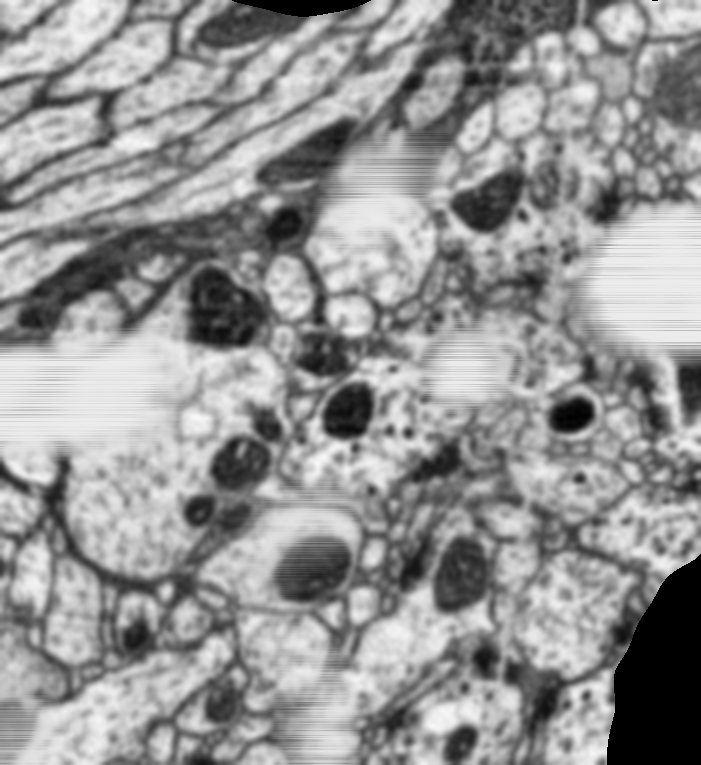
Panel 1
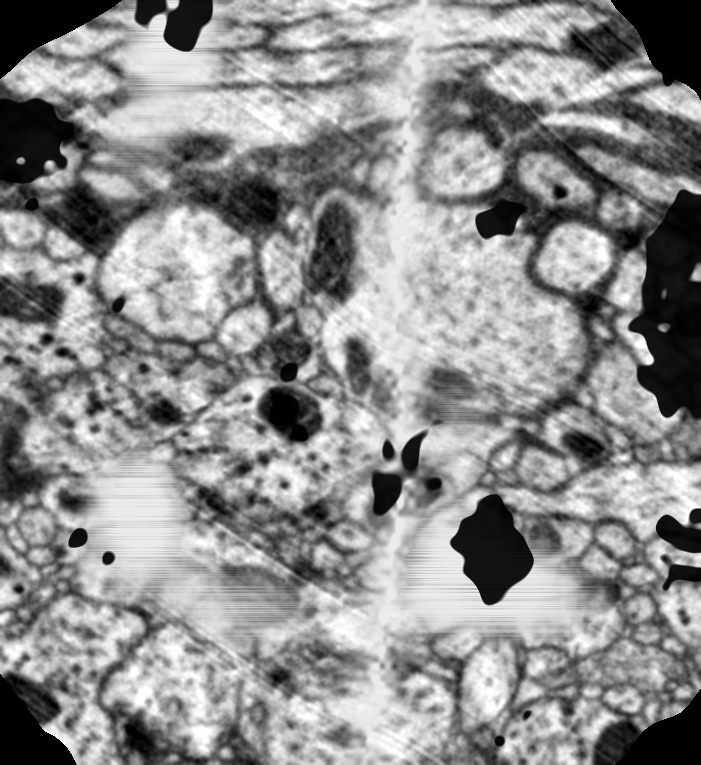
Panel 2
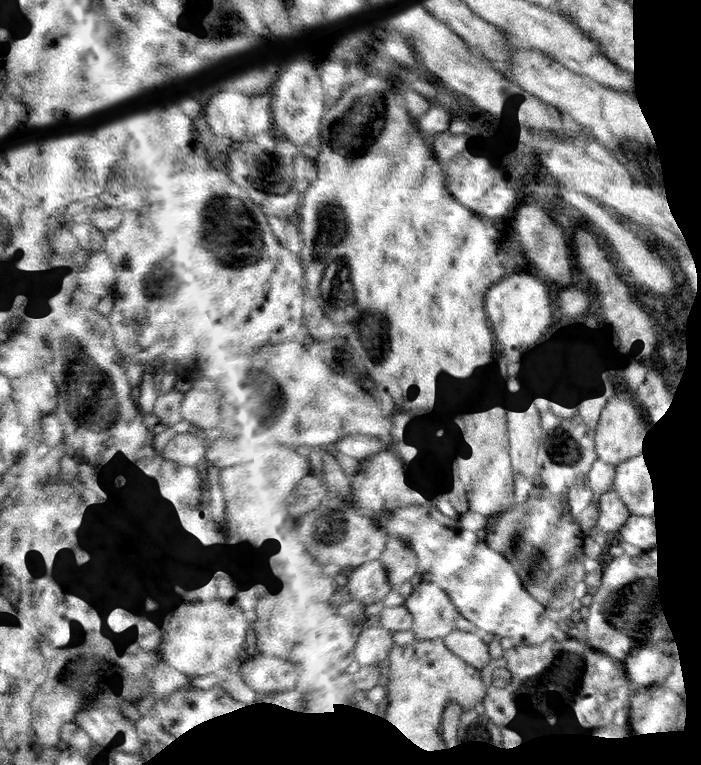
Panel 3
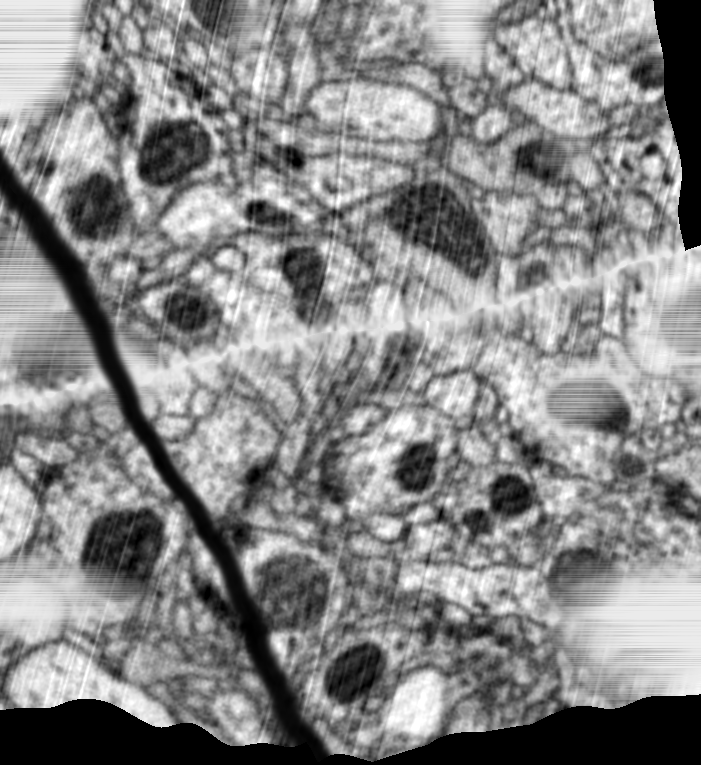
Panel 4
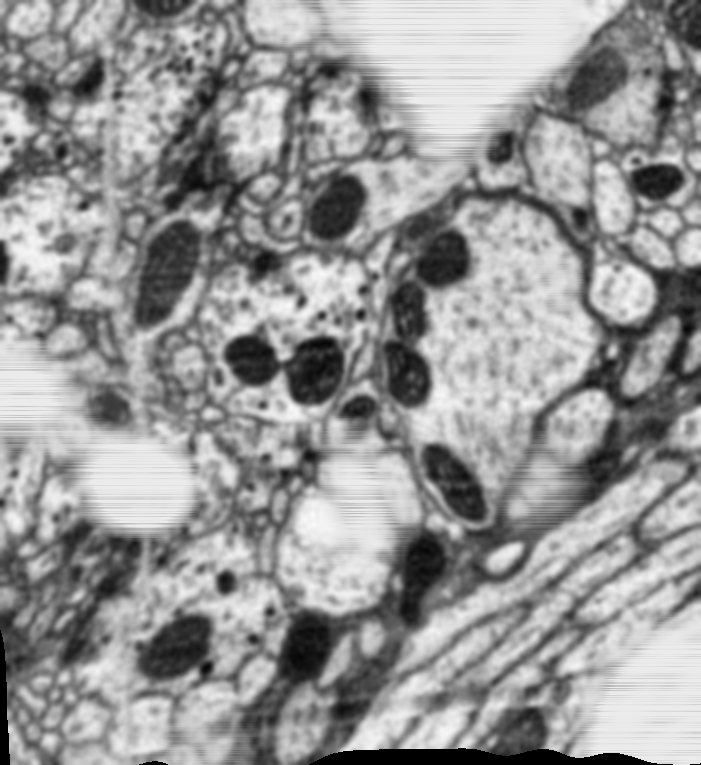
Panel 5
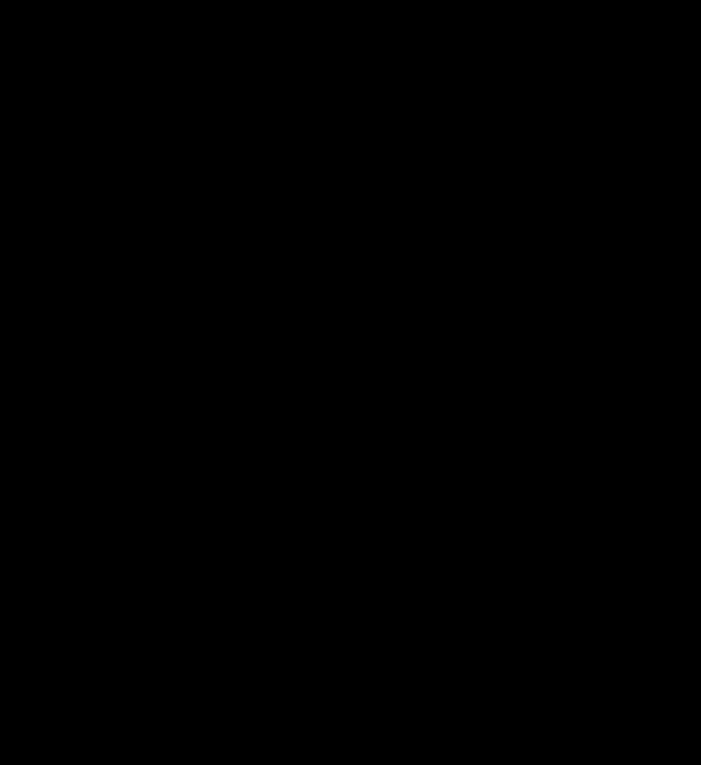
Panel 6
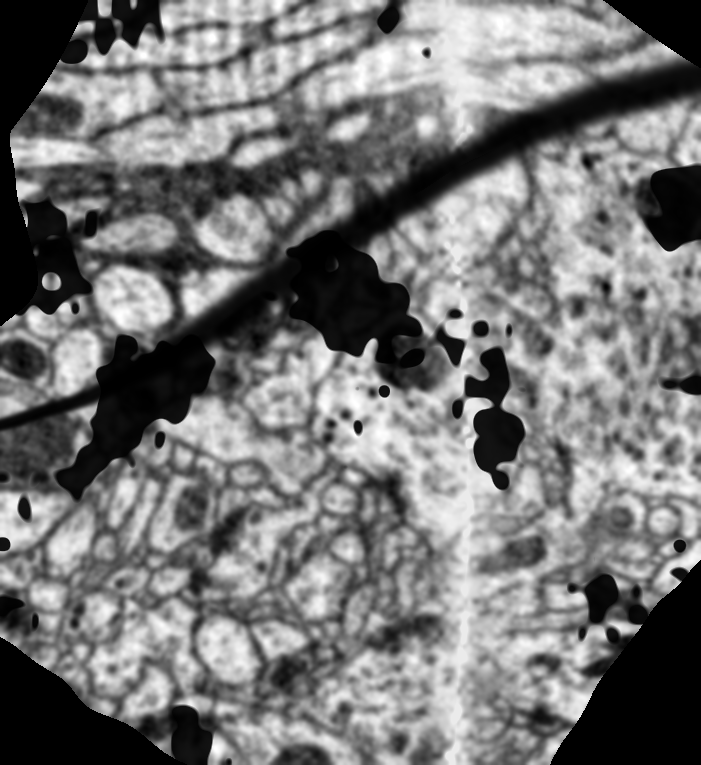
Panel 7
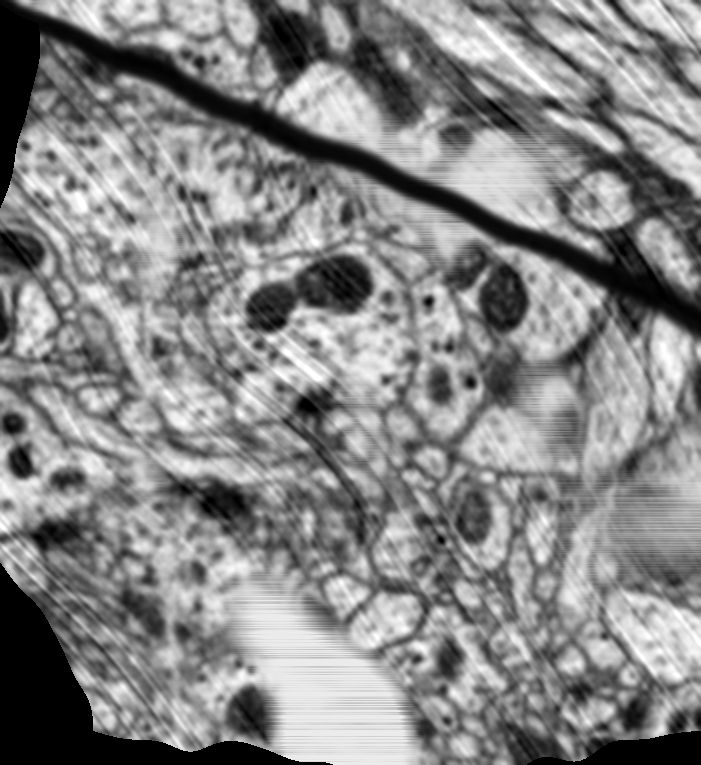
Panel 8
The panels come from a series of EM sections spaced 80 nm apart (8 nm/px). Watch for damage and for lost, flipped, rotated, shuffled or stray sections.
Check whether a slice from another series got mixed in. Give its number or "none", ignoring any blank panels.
4

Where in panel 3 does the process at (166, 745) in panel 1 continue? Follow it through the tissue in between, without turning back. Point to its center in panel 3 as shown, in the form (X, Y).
(402, 562)

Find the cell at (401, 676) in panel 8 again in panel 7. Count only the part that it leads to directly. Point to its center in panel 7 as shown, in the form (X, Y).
(163, 633)

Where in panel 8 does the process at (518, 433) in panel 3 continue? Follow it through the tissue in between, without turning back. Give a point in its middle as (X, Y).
(672, 352)

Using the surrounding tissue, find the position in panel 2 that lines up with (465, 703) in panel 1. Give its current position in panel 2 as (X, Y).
(321, 707)

